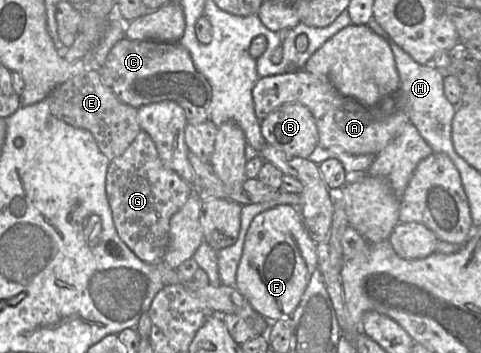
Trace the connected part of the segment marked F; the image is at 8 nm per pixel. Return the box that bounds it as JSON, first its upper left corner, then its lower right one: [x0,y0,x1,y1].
[235,205,318,322]

